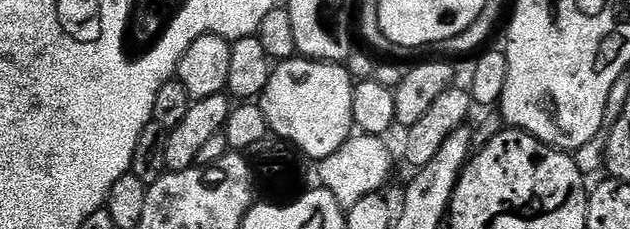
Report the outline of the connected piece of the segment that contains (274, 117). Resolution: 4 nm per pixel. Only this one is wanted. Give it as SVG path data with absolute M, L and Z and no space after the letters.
M304 57L278 62L259 100L270 132L296 148L302 156L310 155L314 161L331 157L355 131L355 80L349 74L348 66L341 64L340 67L339 64L337 61L322 62Z

